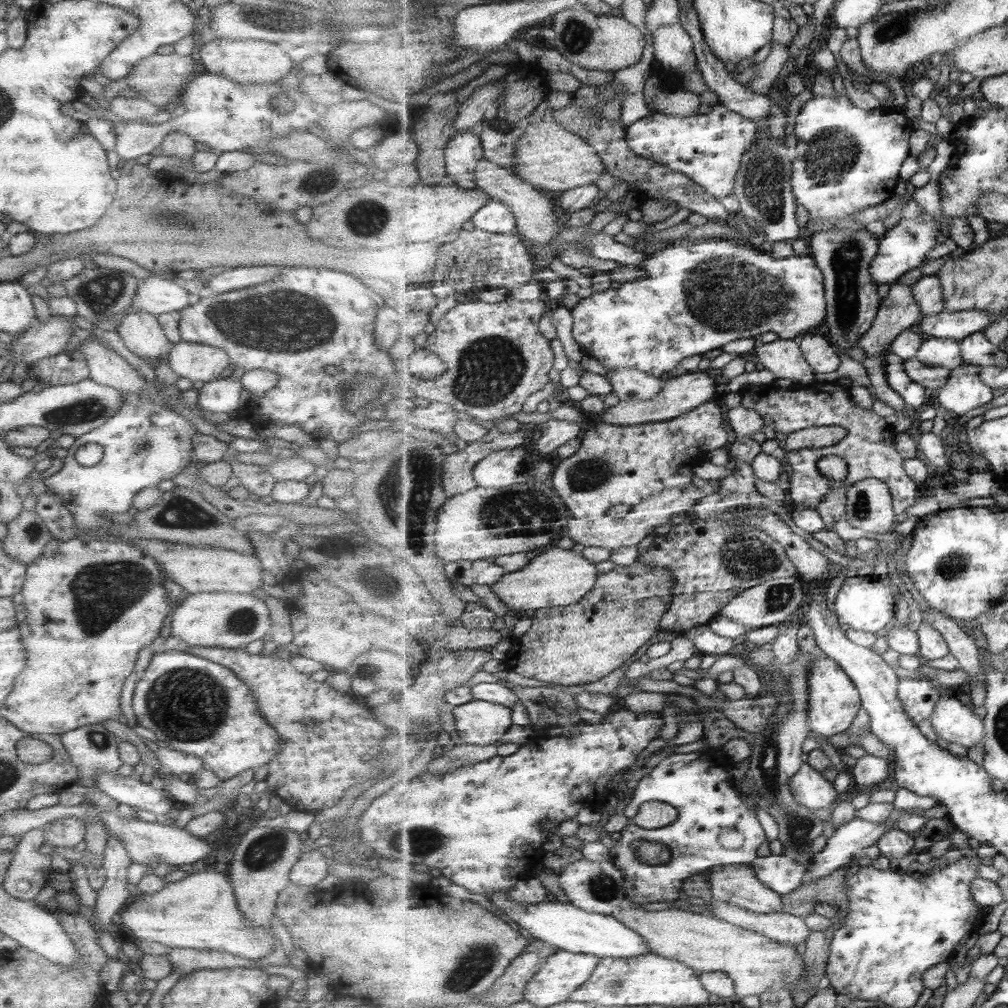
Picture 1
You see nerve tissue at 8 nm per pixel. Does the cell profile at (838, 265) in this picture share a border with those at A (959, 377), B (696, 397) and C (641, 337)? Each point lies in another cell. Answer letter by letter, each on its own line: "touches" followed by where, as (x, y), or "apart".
A: apart
B: apart
C: touches (824, 282)

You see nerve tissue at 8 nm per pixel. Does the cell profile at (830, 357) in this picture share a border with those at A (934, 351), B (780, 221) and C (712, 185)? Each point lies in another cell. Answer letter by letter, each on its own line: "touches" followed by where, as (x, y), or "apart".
A: apart
B: apart
C: apart

